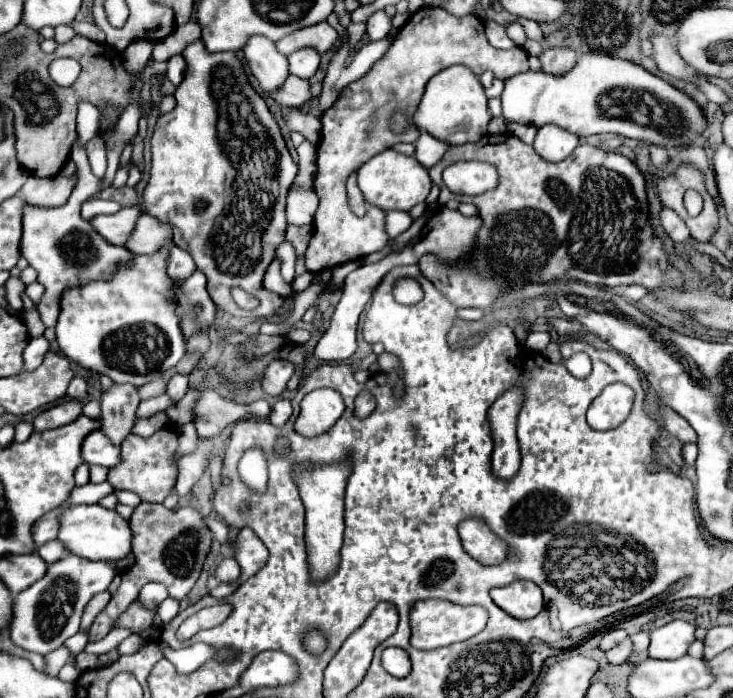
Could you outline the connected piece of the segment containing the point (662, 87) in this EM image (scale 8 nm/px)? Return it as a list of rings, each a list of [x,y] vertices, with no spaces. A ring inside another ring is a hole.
[[[598,52],[582,54],[574,68],[560,76],[542,70],[516,74],[504,80],[500,98],[508,122],[534,126],[556,124],[576,136],[612,132],[640,140],[648,146],[684,148],[698,142],[708,128],[704,110],[686,92],[634,62]]]

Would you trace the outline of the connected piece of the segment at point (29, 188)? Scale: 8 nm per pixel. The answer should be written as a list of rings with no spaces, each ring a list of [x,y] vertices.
[[[78,174],[72,176],[52,176],[52,178],[36,178],[30,176],[22,186],[22,198],[34,206],[62,206],[70,198],[76,186]]]

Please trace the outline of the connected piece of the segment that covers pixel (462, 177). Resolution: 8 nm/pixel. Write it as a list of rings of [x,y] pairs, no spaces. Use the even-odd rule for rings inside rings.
[[[484,163],[484,169],[448,167],[444,170],[442,178],[452,192],[482,194],[496,186],[496,174],[498,173],[493,165]]]

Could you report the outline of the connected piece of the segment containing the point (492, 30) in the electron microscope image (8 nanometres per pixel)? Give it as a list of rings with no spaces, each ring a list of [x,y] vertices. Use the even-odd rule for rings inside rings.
[[[494,21],[485,23],[485,34],[489,43],[498,49],[511,49],[515,47],[514,42],[506,35],[503,35],[505,27]]]

